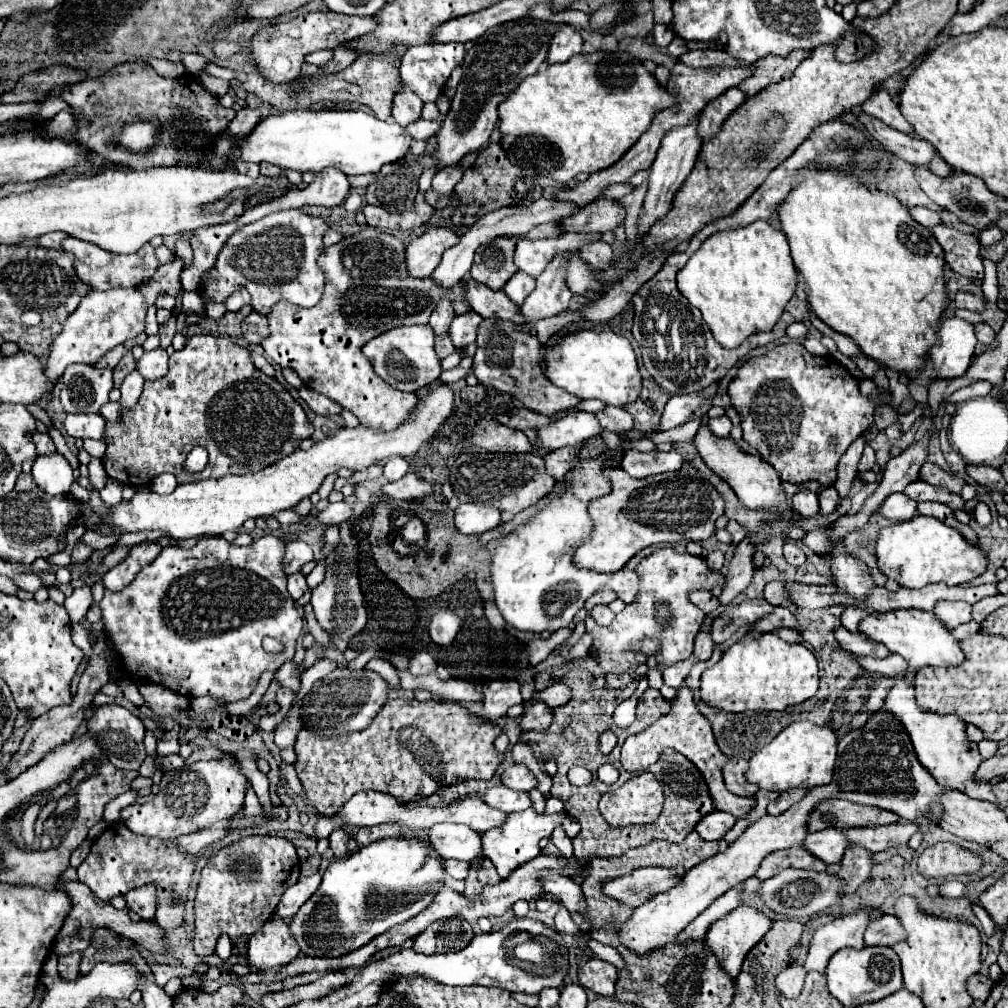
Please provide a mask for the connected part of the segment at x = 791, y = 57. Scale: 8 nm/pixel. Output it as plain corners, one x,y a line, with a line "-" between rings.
794,50
794,52
790,52
786,58
770,56
770,58
758,60
758,62
754,64
754,66
756,66
756,72
740,84
740,90
744,90
748,96
758,94
758,90
766,88
768,84
780,82
786,72
794,72
794,70
798,68
798,64
800,64
806,56
810,56
810,52
812,52
812,50

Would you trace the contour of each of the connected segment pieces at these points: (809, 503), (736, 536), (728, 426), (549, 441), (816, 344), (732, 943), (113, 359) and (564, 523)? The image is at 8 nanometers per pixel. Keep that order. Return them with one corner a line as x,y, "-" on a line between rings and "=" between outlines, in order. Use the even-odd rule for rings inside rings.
802,488
792,496
792,506
802,518
814,516
818,512
818,496
810,488
=
728,520
726,530
732,534
732,544
734,544
734,546
738,546
738,544
744,540
744,536
746,536
746,530
744,530
738,522
734,522
734,520
=
720,416
720,418
712,418
708,420
708,426
710,426
710,432
716,436
716,438
730,438
730,430
732,430
732,422
728,416
=
570,410
566,416
554,420
550,426
538,430
540,444
556,450
564,446
578,446
578,444
590,444
594,440
602,438
602,426
596,418
596,414
=
806,338
802,344
804,344
804,348
806,348
810,354
814,354
814,356
828,356
828,354
830,354
830,352
828,352
828,348
824,348
824,346
820,344
820,340
=
740,904
740,906
736,906
730,914
726,914
724,918
720,918
720,920
716,920
712,926
710,926
710,930
708,930
708,934
706,934
706,944
712,948
712,952
718,956
718,960
722,962
722,966
726,968
726,972
732,976
732,978
736,978
738,976
738,972
740,972
740,966
742,966
742,962
744,962
744,956
750,952
750,948
754,946
754,944
758,944
760,940
762,940
762,936
770,930
770,926
772,926
772,918
768,918
768,916
764,916
760,910
756,910
754,906
750,906
750,904
=
130,342
128,346
116,346
114,350
110,350
98,364
94,364
94,366
98,366
98,368
114,368
118,362
120,362
120,358
132,348
132,344
134,342
=
604,454
580,460
580,466
566,474
570,488
498,544
496,554
492,556
494,600
504,620
516,630
540,634
544,630
554,632
570,626
574,614
584,606
584,602
604,586
610,586
622,602
632,602
636,598
638,576
634,570
598,574
592,570
578,570
570,562
574,546
584,542
584,536
592,530
586,502
610,492
610,482
602,472
-
550,574
556,578
556,584
550,582

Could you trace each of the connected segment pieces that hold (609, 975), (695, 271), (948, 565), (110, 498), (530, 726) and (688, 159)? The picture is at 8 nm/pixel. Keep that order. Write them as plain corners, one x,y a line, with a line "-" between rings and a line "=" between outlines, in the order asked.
592,958
588,960
580,972
578,972
578,980
580,986
600,994
600,996
614,996
614,984
616,984
616,966
612,966
610,962
604,962
600,958
=
756,220
750,226
738,226
734,230
722,230
702,242
686,266
678,272
678,290
688,298
692,306
702,312
702,318
716,342
722,348
738,348
750,334
760,330
772,330
784,312
784,306
796,290
796,268
790,256
788,240
782,230
772,228
764,220
=
914,516
882,528
878,532
874,550
880,572
904,588
922,588
932,582
956,586
970,582
986,570
986,556
980,548
970,546
958,530
930,516
=
108,478
108,482
106,482
104,490
100,492
100,498
102,498
108,506
112,506
112,504
120,502
120,500
122,500
122,484
120,484
118,480
=
536,702
530,710
526,710
520,718
518,718
518,724
520,724
520,730
522,732
528,732
528,730
546,730
552,722
552,710
542,704
542,702
=
698,116
694,120
690,120
686,126
682,128
674,128
670,130
664,138
662,138
662,146
656,154
656,160
654,164
650,166
650,186
648,186
648,192
646,192
646,200
644,200
644,214
642,218
638,220
640,228
638,228
638,234
646,234
646,230
658,220
662,218
668,210
670,210
670,202
674,198
674,192
682,186
682,182
686,180
686,174
690,174
690,170
694,168
694,162
696,162
696,156
700,152
700,146
702,146
702,138
698,136

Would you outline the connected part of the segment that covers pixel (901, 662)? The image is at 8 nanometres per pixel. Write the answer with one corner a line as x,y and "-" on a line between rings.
890,654
884,660
878,660
878,658
872,658
872,656
854,656
854,658
870,674
896,676
896,674
902,672
904,676
908,676
908,662
902,656
896,656
896,654

